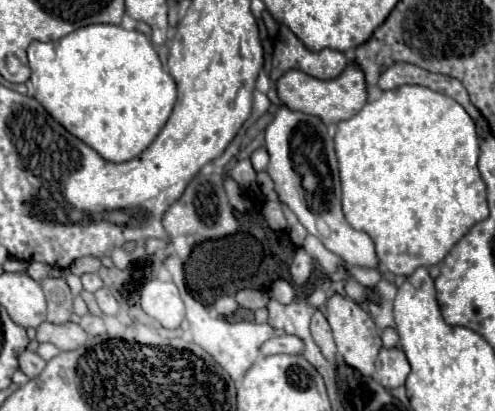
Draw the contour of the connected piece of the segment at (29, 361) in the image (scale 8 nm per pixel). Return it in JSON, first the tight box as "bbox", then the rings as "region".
{"bbox":[19,351,47,379],"region":[[[25,351],[23,355],[19,355],[19,367],[21,367],[21,371],[23,371],[29,379],[33,379],[35,375],[39,375],[45,365],[47,365],[47,363],[45,363],[35,351]]]}

